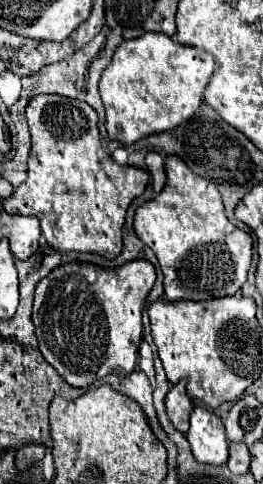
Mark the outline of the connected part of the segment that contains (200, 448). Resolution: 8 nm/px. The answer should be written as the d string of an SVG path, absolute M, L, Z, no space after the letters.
M196 406L190 414L190 430L186 432L192 454L204 464L226 464L228 460L228 438L222 420L210 410Z

